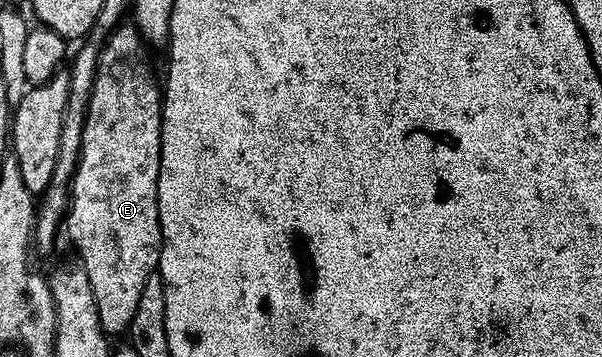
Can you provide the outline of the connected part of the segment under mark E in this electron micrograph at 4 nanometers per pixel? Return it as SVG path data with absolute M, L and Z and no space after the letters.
M120 26L106 37L105 47L99 53L99 65L95 71L95 85L89 98L87 107L87 117L83 127L83 137L81 138L81 154L79 155L79 165L75 171L75 176L69 185L69 207L65 217L65 236L75 243L75 248L79 251L81 266L87 271L89 286L93 286L93 295L101 298L101 319L103 330L108 337L115 338L128 331L133 322L133 313L137 310L135 297L145 290L145 282L158 269L159 255L163 249L163 231L159 225L159 199L157 198L157 186L159 185L159 163L161 162L161 130L163 129L163 97L161 95L161 84L155 81L155 76L151 73L151 64L147 61L145 41L139 34L138 28L134 26Z

